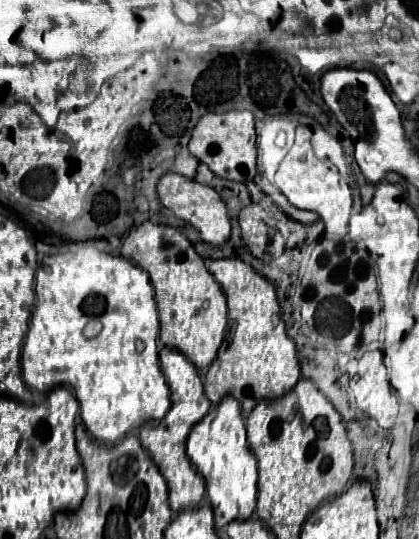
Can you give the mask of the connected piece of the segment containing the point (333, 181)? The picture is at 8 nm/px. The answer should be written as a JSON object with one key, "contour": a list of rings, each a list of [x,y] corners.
{"contour":[[[298,126],[294,146],[290,148],[286,158],[278,166],[276,186],[280,188],[280,192],[288,198],[288,202],[294,208],[316,212],[322,218],[322,222],[324,222],[324,226],[330,234],[346,236],[348,218],[350,218],[350,210],[352,210],[350,186],[346,184],[346,180],[342,180],[336,166],[332,166],[332,164],[314,156],[310,138],[312,138],[312,132],[306,126]]]}

